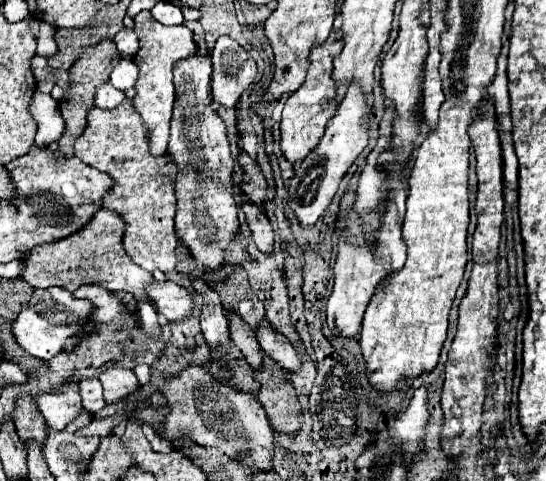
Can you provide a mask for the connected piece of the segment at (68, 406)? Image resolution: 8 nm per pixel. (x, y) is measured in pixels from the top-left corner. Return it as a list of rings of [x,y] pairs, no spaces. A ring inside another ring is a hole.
[[[74,381],[58,393],[48,393],[38,397],[38,411],[44,415],[46,423],[54,431],[62,431],[76,415],[82,413],[82,397]]]

